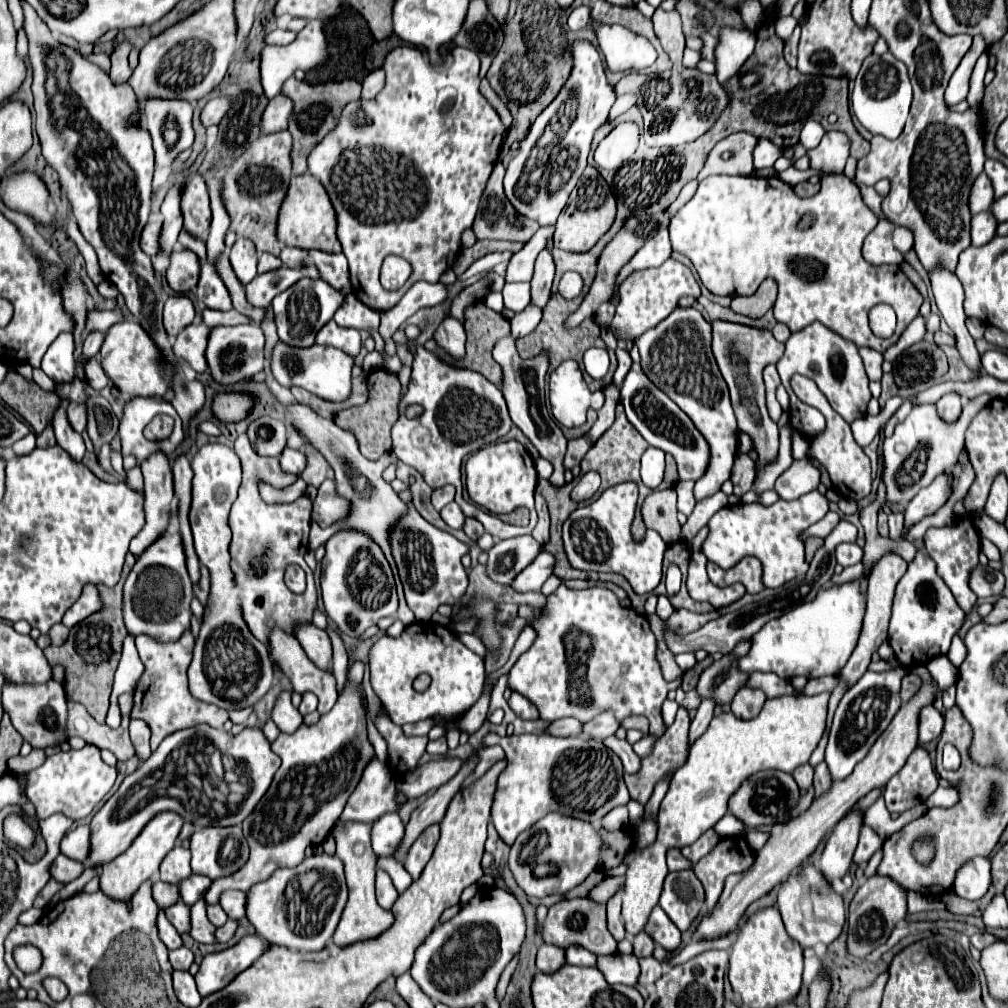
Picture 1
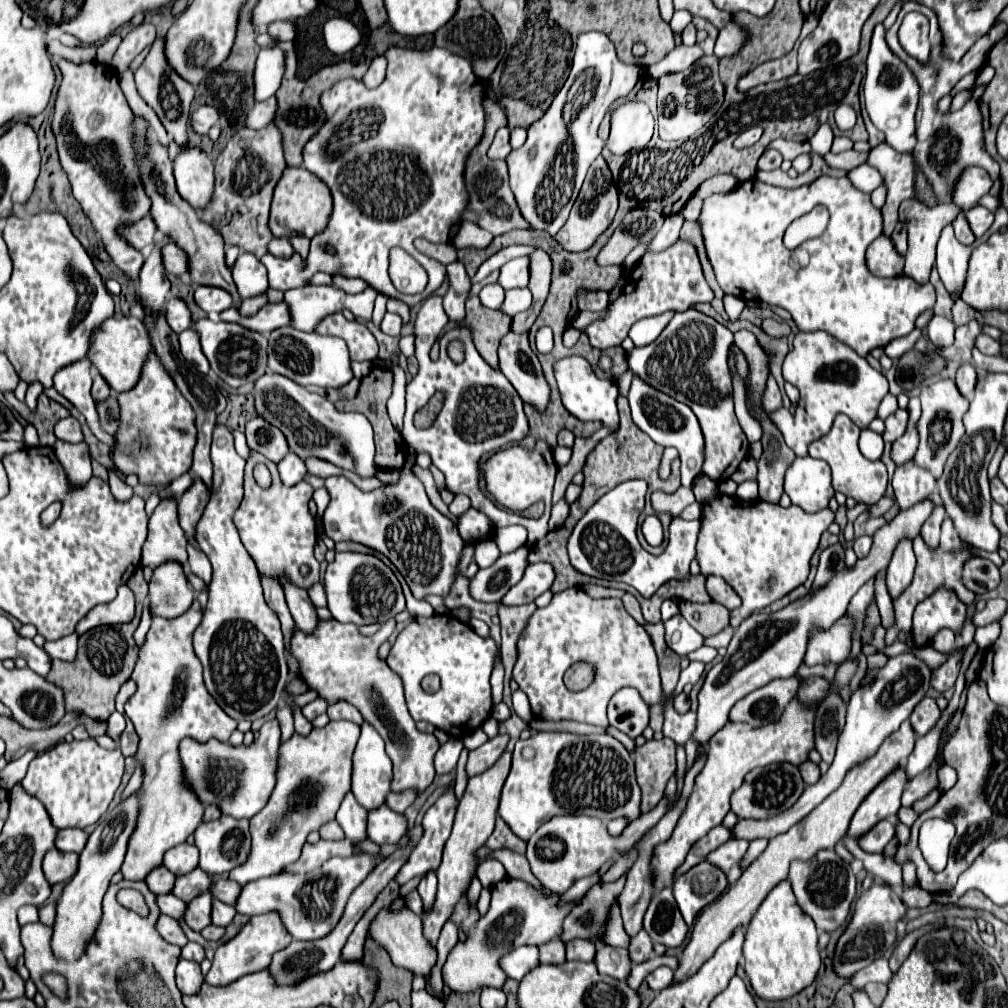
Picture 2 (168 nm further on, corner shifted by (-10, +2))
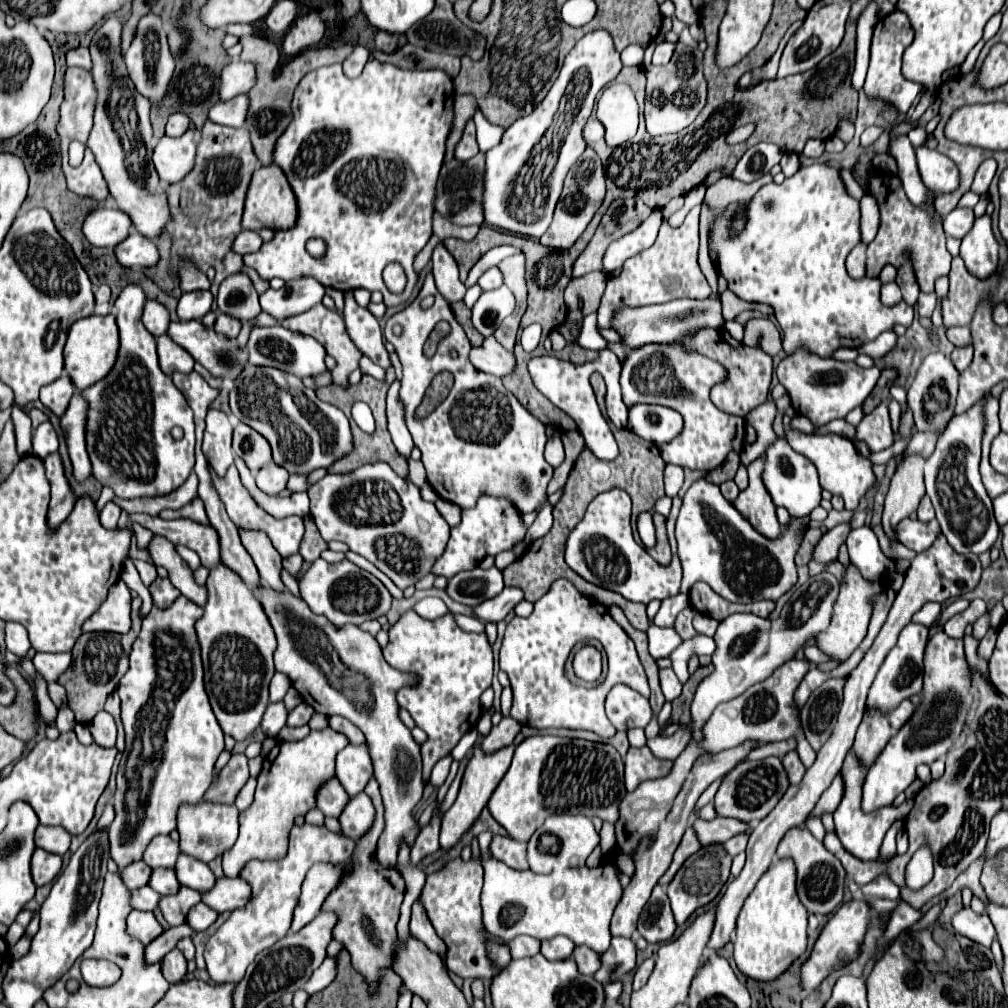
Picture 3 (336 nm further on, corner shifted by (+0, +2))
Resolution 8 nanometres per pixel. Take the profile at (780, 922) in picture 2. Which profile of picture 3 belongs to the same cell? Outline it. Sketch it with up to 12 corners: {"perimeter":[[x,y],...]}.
{"perimeter":[[791,860],[759,878],[737,918],[735,962],[757,982],[807,950]]}

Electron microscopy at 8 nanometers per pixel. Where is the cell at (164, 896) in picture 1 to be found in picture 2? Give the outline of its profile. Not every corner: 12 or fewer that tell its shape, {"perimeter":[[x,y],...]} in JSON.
{"perimeter":[[157,866],[145,882],[153,894],[167,894],[175,876]]}

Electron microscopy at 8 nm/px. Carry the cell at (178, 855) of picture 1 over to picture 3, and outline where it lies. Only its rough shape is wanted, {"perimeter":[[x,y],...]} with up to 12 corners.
{"perimeter":[[155,836],[143,860],[151,868],[173,868],[179,844],[171,836]]}

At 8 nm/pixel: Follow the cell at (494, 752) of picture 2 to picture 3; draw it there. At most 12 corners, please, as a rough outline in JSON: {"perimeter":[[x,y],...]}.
{"perimeter":[[503,718],[483,738],[485,754],[497,752],[513,744],[521,724],[513,718]]}

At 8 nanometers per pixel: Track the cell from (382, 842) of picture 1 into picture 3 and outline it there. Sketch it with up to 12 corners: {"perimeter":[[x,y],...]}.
{"perimeter":[[365,792],[345,806],[339,818],[343,834],[359,840],[375,822]]}

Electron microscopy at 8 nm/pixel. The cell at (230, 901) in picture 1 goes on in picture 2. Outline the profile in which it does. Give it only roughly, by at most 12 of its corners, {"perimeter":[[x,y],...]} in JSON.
{"perimeter":[[219,878],[211,882],[209,892],[215,900],[233,906],[241,886]]}

